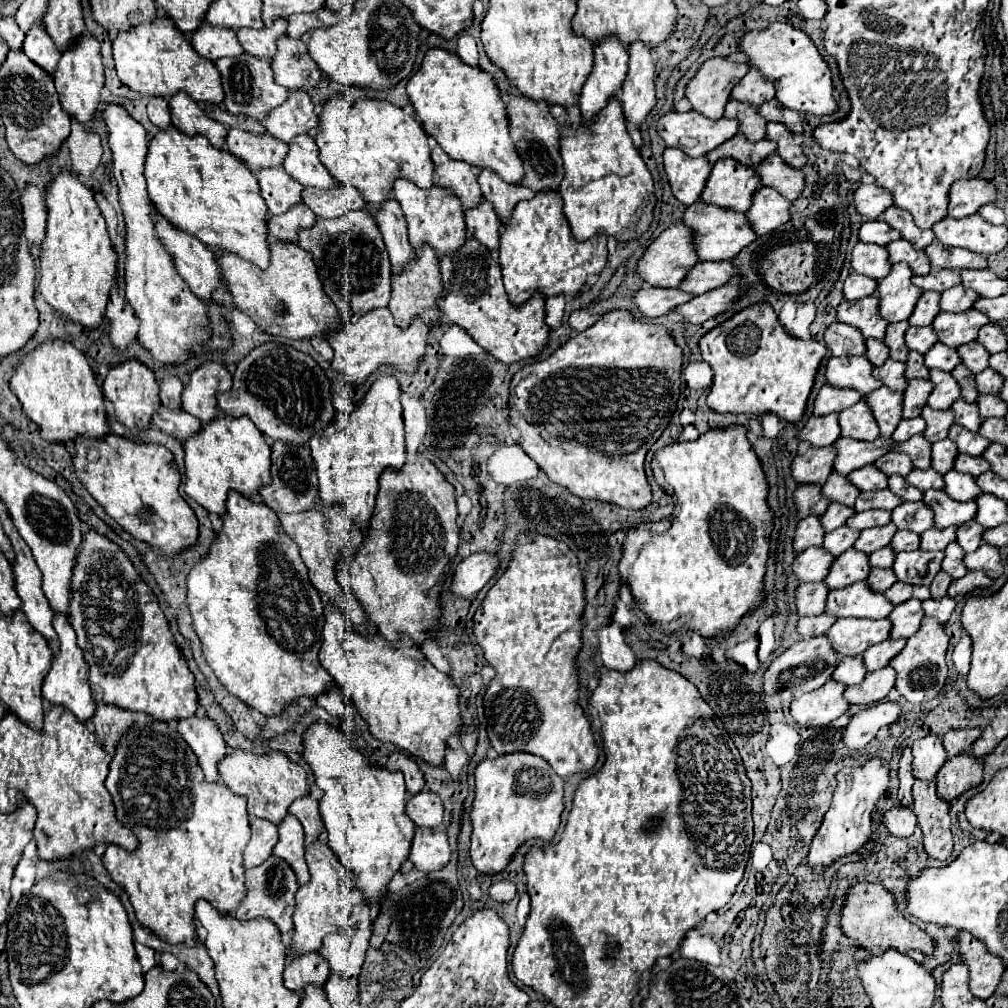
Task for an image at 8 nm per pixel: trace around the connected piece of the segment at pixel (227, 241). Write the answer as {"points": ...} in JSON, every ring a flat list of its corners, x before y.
{"points":[[169,125,149,141,145,179,149,199,175,227,197,237,213,251,233,251,261,269,269,265,267,207,255,175,241,159,213,147,205,135,191,137]]}

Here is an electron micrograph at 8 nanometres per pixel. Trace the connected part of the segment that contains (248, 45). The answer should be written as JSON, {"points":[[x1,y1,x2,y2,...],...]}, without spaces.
{"points":[[277,17,271,27,261,27,261,29,241,27,237,31,237,39,247,53,257,55,261,59,271,59,277,51,275,41,285,33,285,29,287,29,287,21,283,17]]}

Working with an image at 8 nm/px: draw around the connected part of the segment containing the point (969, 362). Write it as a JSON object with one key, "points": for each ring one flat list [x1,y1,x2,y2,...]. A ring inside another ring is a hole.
{"points":[[965,343,961,347,957,347,957,353,961,357,961,363,971,371,971,373,977,373,977,371,983,371,987,369,987,359,989,359,989,353,979,345,979,343]]}

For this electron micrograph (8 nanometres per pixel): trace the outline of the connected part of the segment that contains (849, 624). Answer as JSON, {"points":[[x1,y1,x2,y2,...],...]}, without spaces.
{"points":[[837,619,825,637,839,655,861,655,867,647,889,637,889,619]]}

